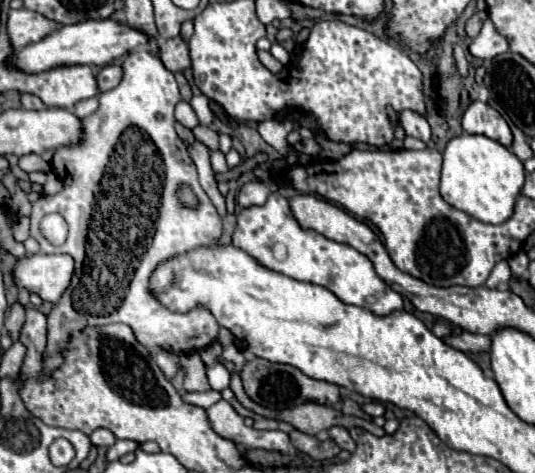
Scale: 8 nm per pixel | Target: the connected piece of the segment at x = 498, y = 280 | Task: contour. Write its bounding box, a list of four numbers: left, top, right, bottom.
[487,260,511,288]

